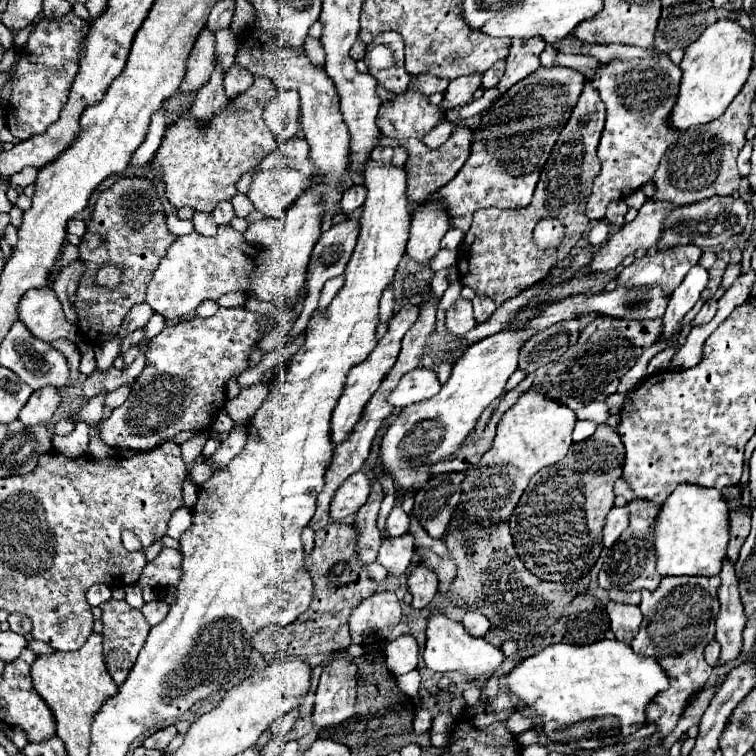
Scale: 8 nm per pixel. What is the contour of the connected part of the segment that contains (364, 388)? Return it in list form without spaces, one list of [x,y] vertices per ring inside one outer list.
[[[404,298],[400,312],[392,316],[390,326],[388,326],[388,332],[386,332],[386,336],[378,342],[378,346],[374,348],[374,352],[372,352],[360,366],[354,366],[354,368],[350,370],[348,380],[346,380],[346,386],[344,386],[344,392],[342,392],[342,396],[340,396],[340,400],[338,400],[336,408],[334,408],[334,414],[332,414],[330,440],[332,440],[334,446],[340,444],[340,442],[344,442],[344,440],[354,432],[356,424],[358,424],[360,418],[362,418],[362,412],[364,412],[366,404],[370,402],[370,398],[372,398],[374,392],[378,390],[380,382],[386,378],[388,370],[394,366],[394,362],[396,362],[396,358],[398,358],[398,352],[400,352],[400,342],[402,342],[404,334],[412,328],[412,324],[414,324],[416,318],[418,318],[418,308],[420,308],[420,306],[414,306],[414,304],[408,302],[408,298]]]

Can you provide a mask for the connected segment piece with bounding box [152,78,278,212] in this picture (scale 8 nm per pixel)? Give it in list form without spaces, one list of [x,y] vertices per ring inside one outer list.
[[[256,78],[254,84],[232,100],[222,114],[212,118],[210,124],[198,126],[190,116],[184,116],[166,130],[152,166],[164,176],[166,198],[172,206],[212,212],[218,202],[232,200],[238,194],[236,184],[240,176],[256,168],[276,148],[274,134],[262,118],[264,106],[276,96],[278,90],[268,78]]]

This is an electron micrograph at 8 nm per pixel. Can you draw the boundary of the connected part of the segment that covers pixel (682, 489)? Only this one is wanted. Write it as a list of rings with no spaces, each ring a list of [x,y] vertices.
[[[680,484],[664,502],[654,526],[658,552],[656,570],[662,576],[716,576],[726,560],[728,540],[730,520],[722,492],[696,484]]]

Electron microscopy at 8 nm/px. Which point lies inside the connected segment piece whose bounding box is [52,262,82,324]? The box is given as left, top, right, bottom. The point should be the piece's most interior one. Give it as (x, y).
(65, 285)

